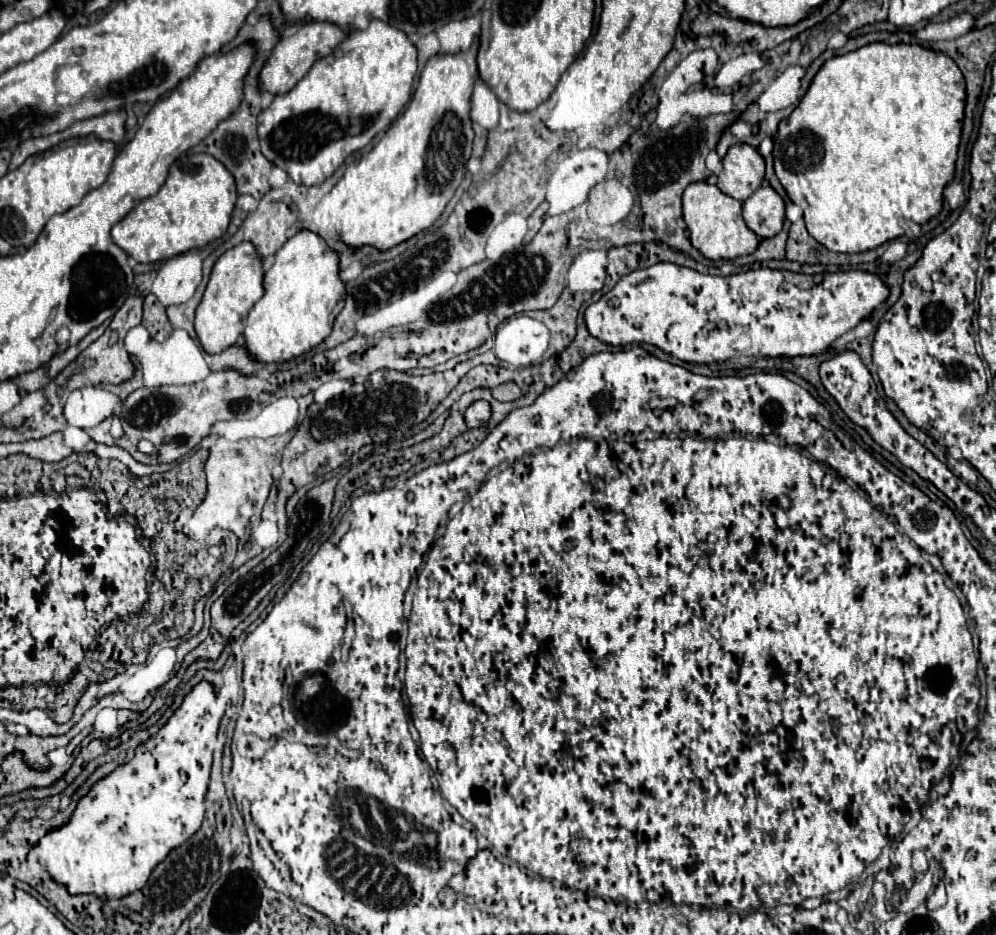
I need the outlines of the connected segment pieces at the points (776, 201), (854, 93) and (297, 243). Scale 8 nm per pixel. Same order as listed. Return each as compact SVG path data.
M763 184L743 202L743 218L759 238L771 238L783 228L785 202L769 184Z
M873 42L863 48L857 48L853 52L833 56L829 58L815 78L811 80L805 96L797 104L797 108L791 112L791 116L781 122L779 136L775 138L773 146L773 158L775 158L775 174L785 188L791 202L803 208L805 212L805 224L809 234L821 242L831 252L865 252L871 248L877 248L889 240L895 240L903 236L903 222L913 220L917 224L925 224L929 218L937 216L943 206L943 188L949 184L949 180L955 174L955 162L957 162L957 148L961 140L961 126L963 126L963 110L965 110L965 80L957 64L943 52L927 50L919 44L885 44L885 42Z
M299 230L283 244L283 248L273 258L273 266L265 272L263 286L265 296L253 306L245 326L245 348L261 362L291 360L323 342L331 334L333 320L341 312L347 296L345 284L339 278L339 252L331 250L325 240L311 230Z

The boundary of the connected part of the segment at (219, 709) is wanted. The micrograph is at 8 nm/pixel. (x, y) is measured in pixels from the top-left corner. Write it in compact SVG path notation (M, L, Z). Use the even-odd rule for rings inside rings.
M230 656L224 665L224 667L227 666L227 669L223 674L223 685L220 688L222 698L217 698L217 696L220 697L220 690L219 692L216 692L216 694L213 692L211 684L207 684L207 682L201 682L201 684L197 684L197 686L195 686L195 688L193 688L193 690L187 694L187 698L183 700L181 708L179 708L179 710L177 710L177 712L175 712L175 714L169 718L169 722L167 722L167 724L165 724L165 726L163 726L163 728L161 728L161 730L159 730L159 732L157 732L154 736L150 737L147 742L145 742L145 744L137 746L137 750L135 750L135 758L133 758L131 762L127 762L127 764L119 766L117 770L113 770L113 772L111 772L107 778L99 780L99 782L95 784L95 796L85 796L85 798L83 798L83 800L77 804L77 810L73 812L73 818L71 818L71 822L69 822L69 824L65 824L65 826L61 826L59 830L55 830L55 832L47 834L47 836L41 840L41 844L39 844L39 860L41 860L41 864L45 866L45 870L51 874L51 878L53 878L55 882L63 884L63 886L69 890L69 894L95 894L95 896L99 896L99 898L123 898L125 894L131 894L131 892L135 892L135 890L141 890L141 886L145 886L145 882L149 880L149 874L151 874L151 870L153 870L153 868L155 868L155 866L157 866L161 860L165 860L165 856L167 856L167 854L169 854L173 848L181 846L185 840L189 840L189 838L191 838L191 836L193 836L193 834L195 834L195 832L201 828L203 814L207 812L207 784L209 784L209 780L211 780L211 773L209 779L209 772L211 772L211 768L213 768L213 761L211 767L211 756L215 758L215 754L221 754L221 778L223 778L222 761L224 745L226 745L227 742L232 743L232 737L228 738L226 736L226 728L229 724L234 723L239 717L244 700L244 691L238 682L239 677L237 675L235 664L235 659Z

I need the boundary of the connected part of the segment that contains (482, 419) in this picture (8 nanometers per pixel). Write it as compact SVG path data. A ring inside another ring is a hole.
M485 400L473 402L473 404L467 408L467 412L465 412L467 428L479 428L479 426L483 426L489 418L491 418L491 406L489 406L489 402L485 402Z

